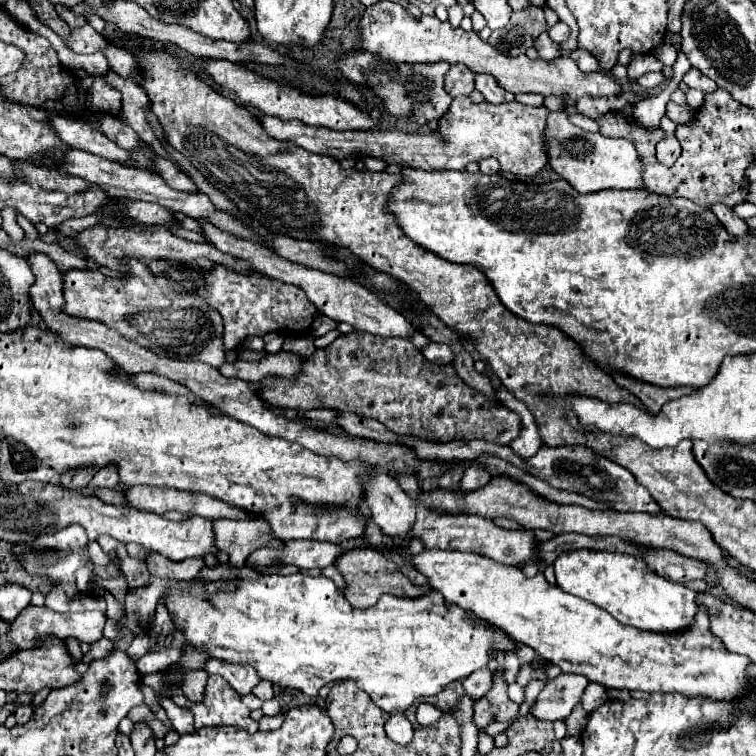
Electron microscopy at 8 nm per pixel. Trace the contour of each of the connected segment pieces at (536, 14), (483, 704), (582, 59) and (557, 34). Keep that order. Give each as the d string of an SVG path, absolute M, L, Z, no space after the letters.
M531 4L525 10L513 12L507 26L491 32L487 42L493 48L499 48L505 56L519 56L525 54L525 50L533 46L535 36L539 36L539 32L545 30L547 30L547 22L543 8Z
M493 674L493 688L483 700L479 700L479 704L475 704L473 722L481 730L495 720L497 722L511 720L517 714L517 710L519 710L519 706L515 702L511 702L507 696L507 684L505 684L503 676Z
M579 48L579 50L575 50L575 52L567 52L567 54L569 54L573 60L577 60L579 68L583 68L585 72L595 72L595 70L599 68L599 64L597 64L595 56L593 56L591 52L583 50L583 48Z
M557 22L553 28L549 28L549 38L557 44L565 42L567 36L569 36L569 26L565 22Z

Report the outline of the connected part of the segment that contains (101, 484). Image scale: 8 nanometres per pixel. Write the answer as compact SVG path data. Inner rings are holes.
M109 464L105 468L101 468L93 480L87 484L87 494L93 494L95 488L115 488L119 484L119 474L117 474L117 466Z

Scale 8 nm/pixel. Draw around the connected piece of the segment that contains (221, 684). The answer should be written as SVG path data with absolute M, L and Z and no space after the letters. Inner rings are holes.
M209 676L203 702L193 704L179 690L173 696L173 702L193 712L195 728L237 726L249 734L255 734L259 728L259 724L249 718L249 708L241 702L241 696L221 676Z

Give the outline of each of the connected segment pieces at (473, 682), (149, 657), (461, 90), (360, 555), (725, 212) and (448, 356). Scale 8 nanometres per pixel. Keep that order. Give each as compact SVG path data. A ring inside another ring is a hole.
M489 668L473 672L467 680L463 680L463 688L465 688L465 694L469 698L473 698L473 700L483 698L491 688L491 672L489 672Z
M161 646L155 650L149 650L149 654L145 654L143 658L137 660L137 670L141 674L153 674L153 672L165 672L169 668L169 664L175 664L181 656L179 648L169 648L169 646Z
M453 64L447 72L445 88L451 96L469 96L475 90L475 74L467 72L463 64Z
M351 548L345 550L335 566L339 568L339 572L345 578L345 588L343 588L343 596L349 604L353 604L355 608L369 608L375 606L377 600L383 594L393 594L393 596L419 596L427 590L431 590L429 586L415 586L409 582L409 578L405 574L401 574L393 562L387 562L387 558L383 558L381 554L375 552L375 548Z
M715 202L715 204L711 204L711 212L719 218L719 222L721 222L733 236L743 236L743 234L749 232L745 220L741 220L729 206Z
M429 342L421 354L429 360L429 362L437 362L437 364L447 364L453 362L453 352L447 344L437 344L437 342Z

